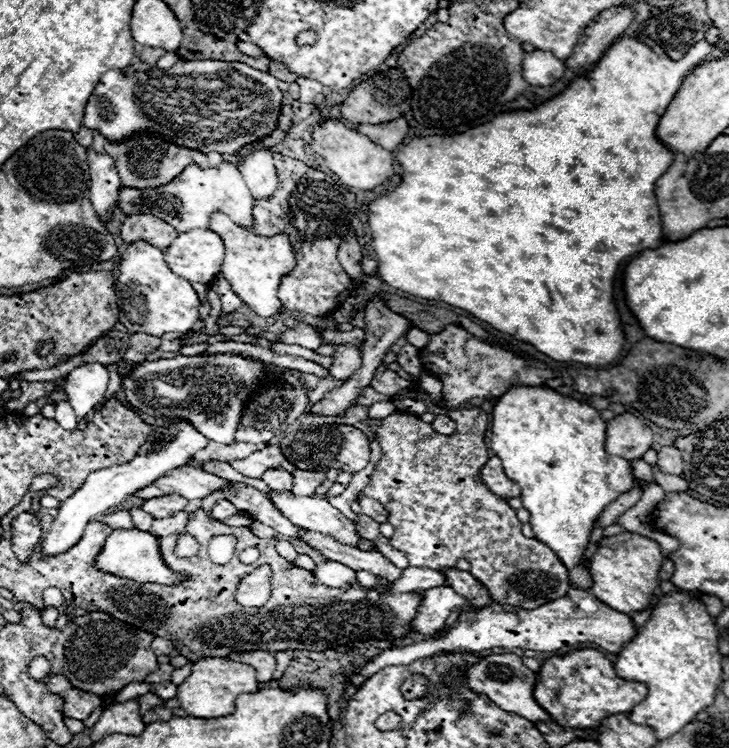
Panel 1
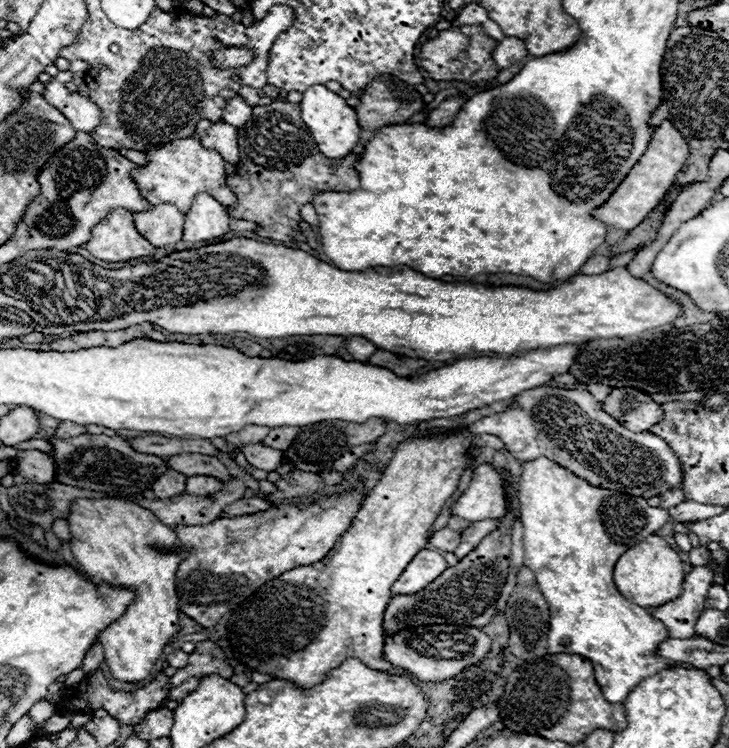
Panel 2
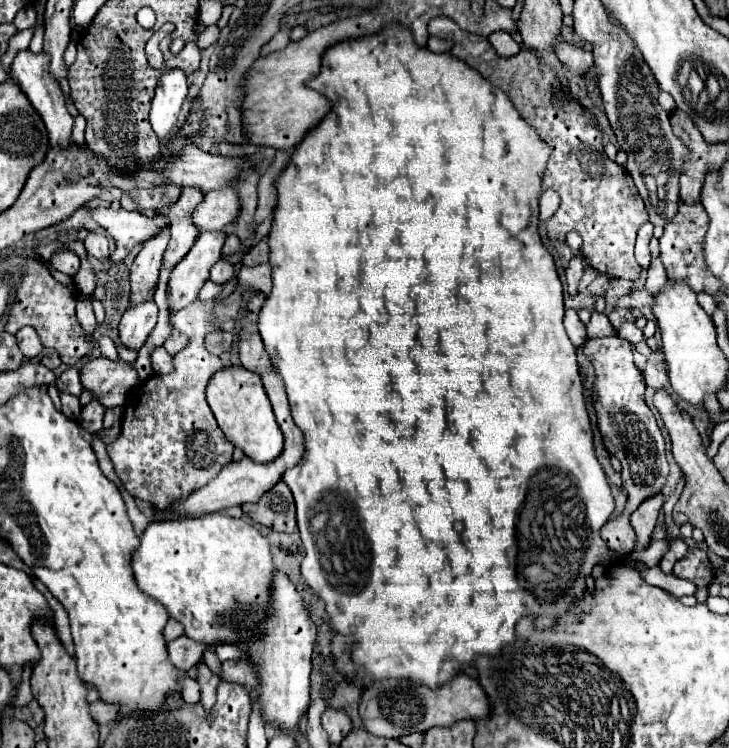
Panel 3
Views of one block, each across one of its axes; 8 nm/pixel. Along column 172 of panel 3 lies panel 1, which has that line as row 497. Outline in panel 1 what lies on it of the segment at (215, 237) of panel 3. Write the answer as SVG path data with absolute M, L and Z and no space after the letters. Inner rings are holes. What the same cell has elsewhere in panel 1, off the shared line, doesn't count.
M270 490L270 500L288 516L292 524L300 528L310 528L328 536L334 536L340 544L354 546L360 540L356 526L352 520L342 516L336 508L328 504L328 500L318 500L312 496L296 496L292 492L276 492Z

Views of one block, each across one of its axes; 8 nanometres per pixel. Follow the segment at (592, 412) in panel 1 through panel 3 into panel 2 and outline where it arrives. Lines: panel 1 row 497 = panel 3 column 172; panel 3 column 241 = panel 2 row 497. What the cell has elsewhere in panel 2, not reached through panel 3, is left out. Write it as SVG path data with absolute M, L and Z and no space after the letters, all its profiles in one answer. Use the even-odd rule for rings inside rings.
M544 456L522 462L518 498L520 522L524 526L524 564L534 572L536 582L550 606L550 632L546 652L576 652L580 656L586 656L596 666L594 674L606 700L624 702L636 684L640 684L648 676L658 674L672 662L660 660L656 656L656 646L668 638L666 628L658 620L652 620L648 610L622 598L622 594L614 586L612 570L618 558L628 548L654 534L668 522L668 512L664 508L648 506L646 500L640 496L632 496L630 500L628 494L596 488Z

